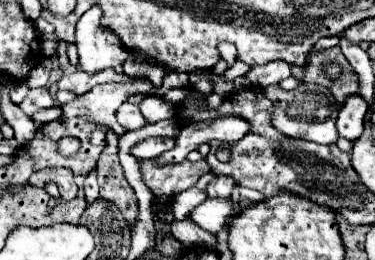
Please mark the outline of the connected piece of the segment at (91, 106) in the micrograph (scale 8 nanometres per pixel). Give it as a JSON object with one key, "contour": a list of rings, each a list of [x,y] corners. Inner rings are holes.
{"contour":[[[138,81],[134,85],[126,83],[96,85],[86,95],[80,95],[80,99],[62,105],[62,111],[64,117],[88,117],[94,123],[110,127],[112,131],[116,131],[117,136],[120,136],[127,130],[118,123],[116,111],[126,101],[126,97],[134,93],[152,93],[152,83]]]}

